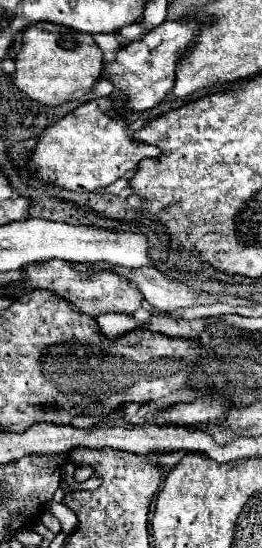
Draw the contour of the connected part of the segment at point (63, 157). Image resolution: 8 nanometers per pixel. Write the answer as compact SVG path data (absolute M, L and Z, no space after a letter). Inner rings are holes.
M97 98L81 104L55 124L47 126L29 154L29 172L37 174L45 184L53 184L57 188L71 192L97 192L135 170L139 160L157 158L161 152L155 146L133 142L127 122L107 114L111 106L109 98Z

